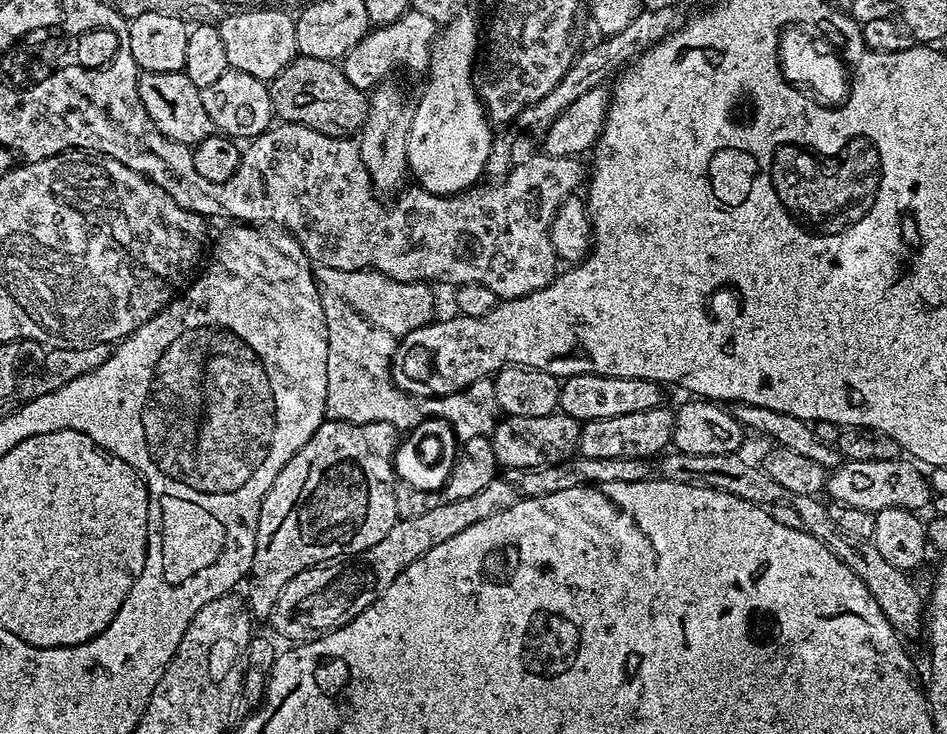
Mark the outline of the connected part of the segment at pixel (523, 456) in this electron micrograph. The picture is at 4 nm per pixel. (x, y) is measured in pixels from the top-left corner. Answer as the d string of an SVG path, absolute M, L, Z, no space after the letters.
M554 411L546 417L516 417L505 415L490 437L496 463L501 469L545 468L573 459L580 450L581 421Z

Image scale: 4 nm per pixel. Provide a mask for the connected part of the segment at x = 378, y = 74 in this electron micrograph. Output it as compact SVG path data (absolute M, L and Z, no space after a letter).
M411 10L404 12L402 18L394 22L373 27L342 57L346 78L350 78L350 82L358 86L358 90L368 94L399 68L405 68L408 72L427 73L432 62L432 43L437 35L437 21L430 19L427 14L418 14Z

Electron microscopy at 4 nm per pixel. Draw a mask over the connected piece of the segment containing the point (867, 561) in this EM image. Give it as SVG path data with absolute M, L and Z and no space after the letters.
M672 450L659 457L658 472L663 479L670 482L722 490L726 494L734 494L746 502L761 506L789 504L798 510L802 517L804 531L818 538L839 560L846 562L846 566L850 566L850 570L854 570L858 578L862 578L866 590L874 594L874 602L878 602L882 614L886 614L886 618L901 637L909 638L908 636L916 636L919 632L921 635L926 624L926 600L925 597L924 600L920 597L909 573L898 570L898 566L890 566L890 562L882 558L878 546L874 546L871 540L859 540L850 534L842 534L834 523L834 518L830 518L828 504L820 496L790 494L782 486L778 486L778 482L774 482L774 478L770 478L770 474L766 474L763 467L756 465L755 468L754 465L747 464L742 457L740 454L682 454Z

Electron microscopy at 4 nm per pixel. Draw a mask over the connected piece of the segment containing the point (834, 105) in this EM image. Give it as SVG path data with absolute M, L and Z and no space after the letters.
M793 26L786 30L781 30L780 36L776 36L776 60L780 60L780 80L784 80L784 84L788 84L788 88L793 88L797 94L807 94L808 104L816 104L816 108L820 108L820 112L844 112L844 108L848 108L848 100L852 100L852 92L856 92L856 76L860 76L860 60L864 60L864 50L854 50L851 52L848 48L836 49L836 44L832 40L827 40L830 35L829 29L826 28L802 28Z

